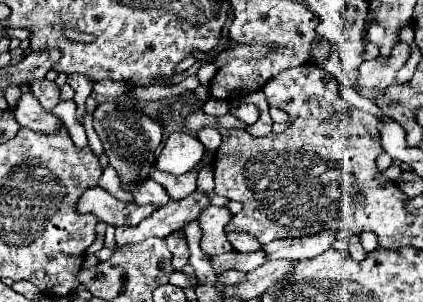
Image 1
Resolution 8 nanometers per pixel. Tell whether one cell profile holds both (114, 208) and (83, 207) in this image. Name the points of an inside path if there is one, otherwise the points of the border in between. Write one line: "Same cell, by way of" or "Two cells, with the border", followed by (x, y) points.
Same cell, by way of (110, 202)

